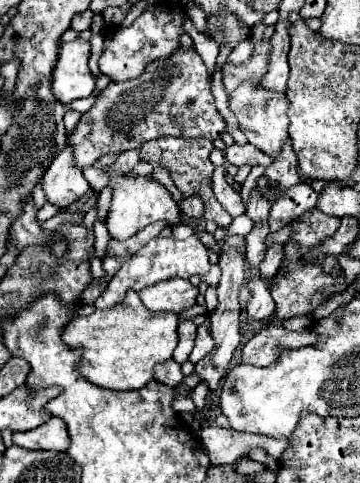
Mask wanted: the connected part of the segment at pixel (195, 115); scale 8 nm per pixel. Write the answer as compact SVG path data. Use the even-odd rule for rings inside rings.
M178 48L164 60L154 60L150 62L144 72L126 82L110 82L108 88L96 96L94 106L82 114L78 126L74 128L70 142L74 144L74 156L80 168L94 164L100 156L104 154L118 154L124 150L140 148L144 142L160 136L178 136L178 138L222 138L226 130L224 118L216 110L214 96L212 96L212 76L202 62L198 52L190 52L184 48Z

